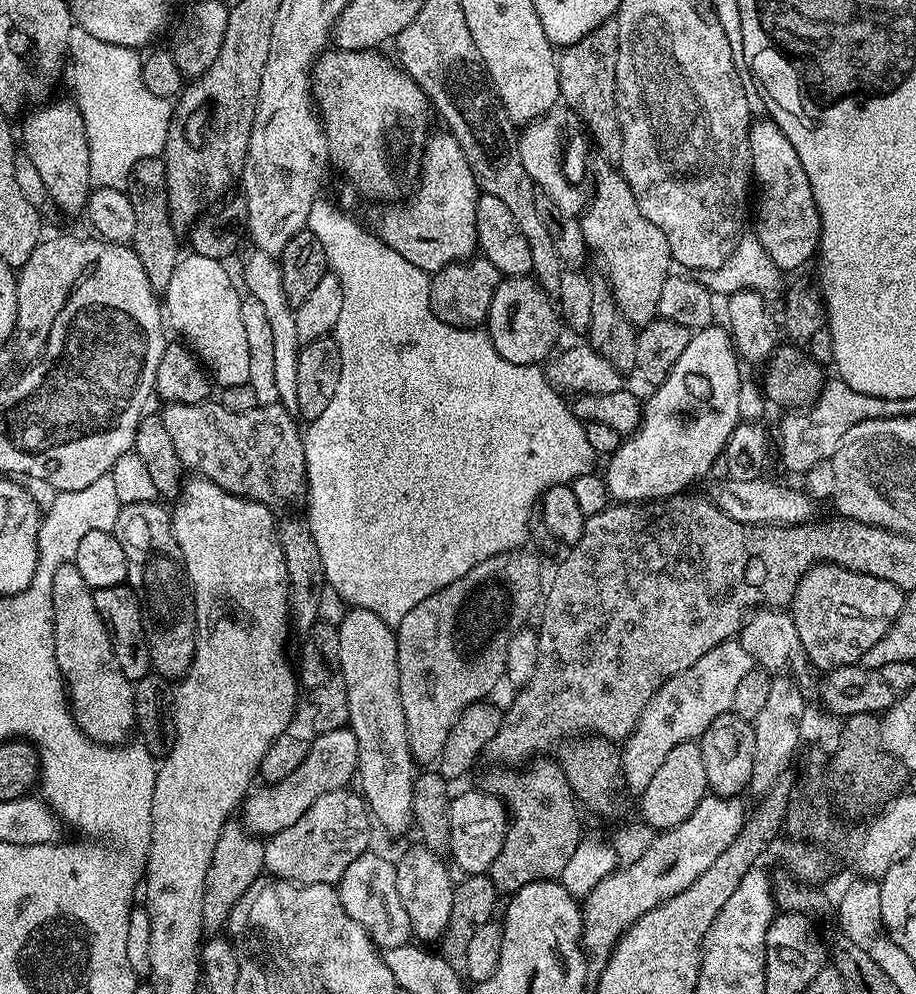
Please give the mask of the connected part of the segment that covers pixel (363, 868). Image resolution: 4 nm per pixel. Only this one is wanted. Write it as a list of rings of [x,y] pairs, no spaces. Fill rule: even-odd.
[[[369,850],[346,866],[338,891],[346,914],[365,928],[377,949],[383,950],[409,943],[413,939],[412,923],[406,914],[406,906],[402,906],[402,898],[398,898],[395,863],[384,856],[375,856],[374,852]]]

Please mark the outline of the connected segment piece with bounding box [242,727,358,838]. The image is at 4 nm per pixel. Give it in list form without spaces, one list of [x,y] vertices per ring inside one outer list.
[[[339,728],[329,732],[321,732],[308,745],[308,756],[298,766],[290,778],[277,784],[260,786],[245,799],[242,805],[242,823],[249,832],[267,838],[286,830],[286,826],[294,826],[322,794],[333,792],[339,788],[348,788],[357,775],[356,763],[358,762],[358,738],[354,738],[351,728]]]

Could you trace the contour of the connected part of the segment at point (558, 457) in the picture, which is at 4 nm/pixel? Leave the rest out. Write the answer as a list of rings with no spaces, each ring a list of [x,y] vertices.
[[[317,198],[314,206],[310,206],[307,231],[314,233],[318,238],[318,242],[322,242],[322,250],[326,250],[326,258],[328,259],[331,275],[338,278],[340,289],[342,290],[342,310],[338,314],[338,322],[334,329],[334,339],[338,346],[338,354],[340,355],[340,373],[338,374],[338,387],[334,389],[334,398],[330,398],[330,403],[327,404],[326,410],[322,410],[322,414],[318,414],[318,418],[307,425],[308,432],[306,430],[306,443],[304,445],[305,474],[307,476],[306,503],[308,502],[306,523],[312,532],[312,538],[315,546],[318,548],[318,554],[322,554],[322,570],[324,571],[327,587],[331,591],[333,588],[345,600],[345,605],[361,608],[362,610],[370,610],[370,614],[378,614],[378,618],[382,618],[382,622],[395,626],[402,622],[402,618],[406,618],[406,614],[410,614],[410,610],[414,606],[418,606],[418,602],[430,598],[430,594],[450,586],[450,582],[458,582],[458,578],[462,578],[462,574],[470,574],[470,570],[474,570],[474,566],[478,566],[478,562],[486,562],[486,558],[494,558],[503,552],[515,552],[523,549],[525,547],[524,539],[528,536],[528,523],[531,522],[532,516],[534,520],[534,509],[537,507],[538,498],[543,496],[544,491],[552,487],[553,484],[571,485],[574,478],[593,471],[597,467],[595,464],[598,463],[598,457],[594,446],[590,446],[590,442],[586,442],[584,421],[579,420],[574,415],[569,401],[557,389],[552,387],[552,382],[548,379],[545,369],[541,365],[506,362],[506,358],[502,358],[498,354],[498,350],[494,350],[494,342],[489,338],[487,331],[483,327],[455,328],[446,322],[442,322],[436,317],[434,310],[430,306],[429,273],[423,272],[418,266],[414,266],[412,262],[406,262],[400,254],[390,250],[390,246],[386,246],[379,240],[379,237],[373,231],[368,229],[367,232],[354,217],[347,216],[342,209],[335,208],[330,201],[324,199]]]

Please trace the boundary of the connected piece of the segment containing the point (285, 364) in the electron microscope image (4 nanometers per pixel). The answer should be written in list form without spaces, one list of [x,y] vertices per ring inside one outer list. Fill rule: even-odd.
[[[249,251],[248,261],[244,264],[244,284],[247,295],[258,298],[266,309],[266,319],[270,322],[270,330],[274,341],[274,379],[278,385],[278,403],[288,413],[299,413],[298,406],[298,354],[301,342],[298,329],[294,327],[294,305],[286,298],[286,290],[282,290],[282,274],[279,263],[265,252]]]

